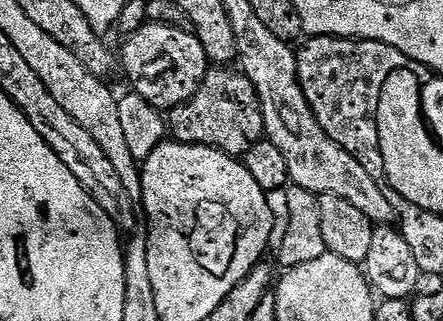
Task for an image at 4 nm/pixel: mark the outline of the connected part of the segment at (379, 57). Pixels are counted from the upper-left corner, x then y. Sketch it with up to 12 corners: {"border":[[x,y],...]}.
{"border":[[306,38],[299,85],[335,145],[383,189],[385,87],[422,68],[379,41]]}

